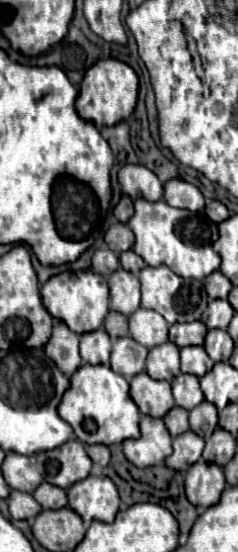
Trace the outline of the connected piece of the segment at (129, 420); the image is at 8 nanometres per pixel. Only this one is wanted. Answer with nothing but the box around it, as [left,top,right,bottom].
[59,364,139,446]

